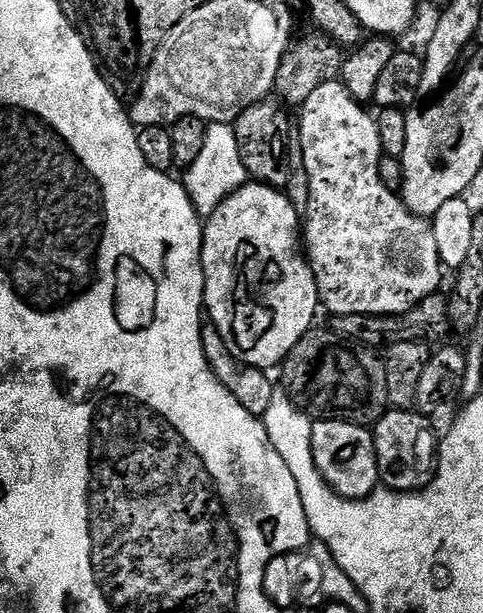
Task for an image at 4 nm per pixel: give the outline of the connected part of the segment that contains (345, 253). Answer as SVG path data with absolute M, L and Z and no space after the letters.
M342 81L326 82L305 100L301 107L303 119L297 122L297 146L303 149L301 161L305 172L309 176L309 204L305 211L305 221L301 226L301 238L305 243L305 253L307 261L311 264L311 271L315 274L315 283L319 289L319 301L324 311L328 310L328 315L342 315L349 313L361 314L403 314L411 310L419 302L425 300L427 296L440 289L439 281L445 275L445 267L439 260L437 252L437 240L431 231L431 222L425 218L419 218L412 210L407 209L402 197L396 191L390 190L382 183L381 172L379 171L379 161L384 156L381 136L379 135L379 124L374 113L367 111L368 107L352 96Z

